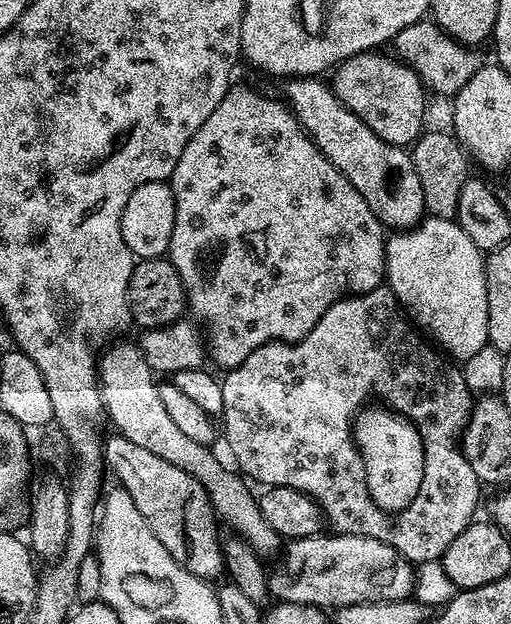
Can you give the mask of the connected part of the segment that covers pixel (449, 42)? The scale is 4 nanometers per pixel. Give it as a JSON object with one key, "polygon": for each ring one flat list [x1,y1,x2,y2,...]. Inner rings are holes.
{"polygon":[[420,21,409,25,409,29,401,29,401,33,397,33,393,41,394,54,417,72,424,88,436,96,448,97,454,97,465,85,465,81,469,81,469,77,473,77,473,73,484,66,485,59,467,47,470,46,445,33,434,21]]}

